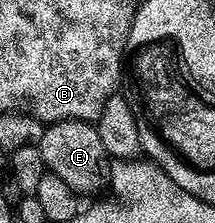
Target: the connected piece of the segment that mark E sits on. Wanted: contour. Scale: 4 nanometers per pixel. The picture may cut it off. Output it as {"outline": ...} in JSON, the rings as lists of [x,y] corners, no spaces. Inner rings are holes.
{"outline":[[[54,120],[48,125],[39,145],[43,162],[50,173],[67,182],[81,198],[93,196],[110,187],[109,166],[111,157],[99,138],[96,127],[87,120]]]}

